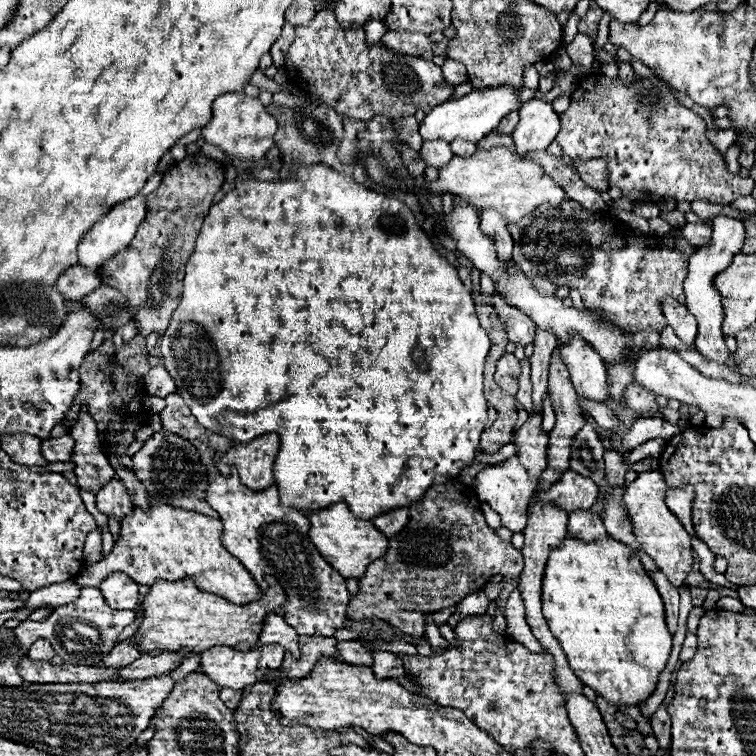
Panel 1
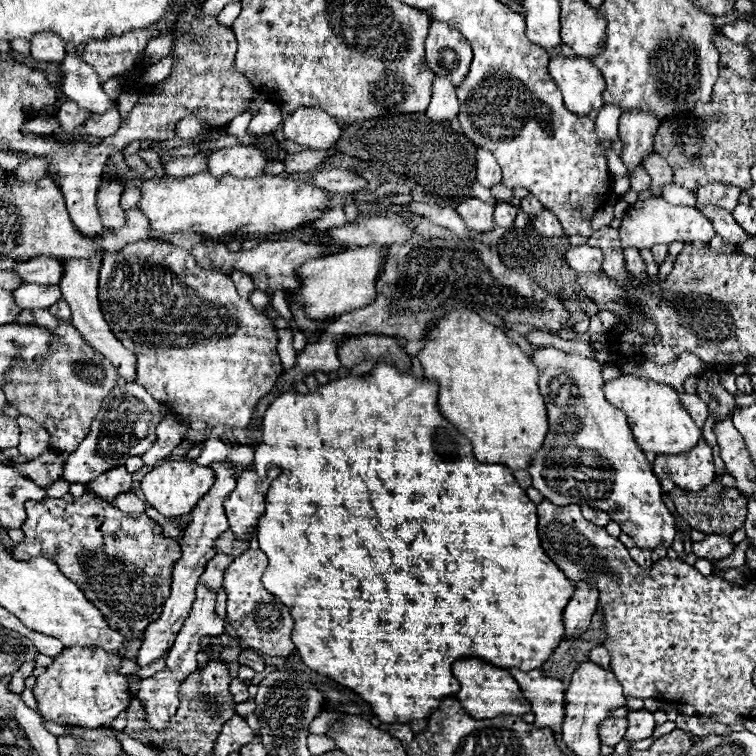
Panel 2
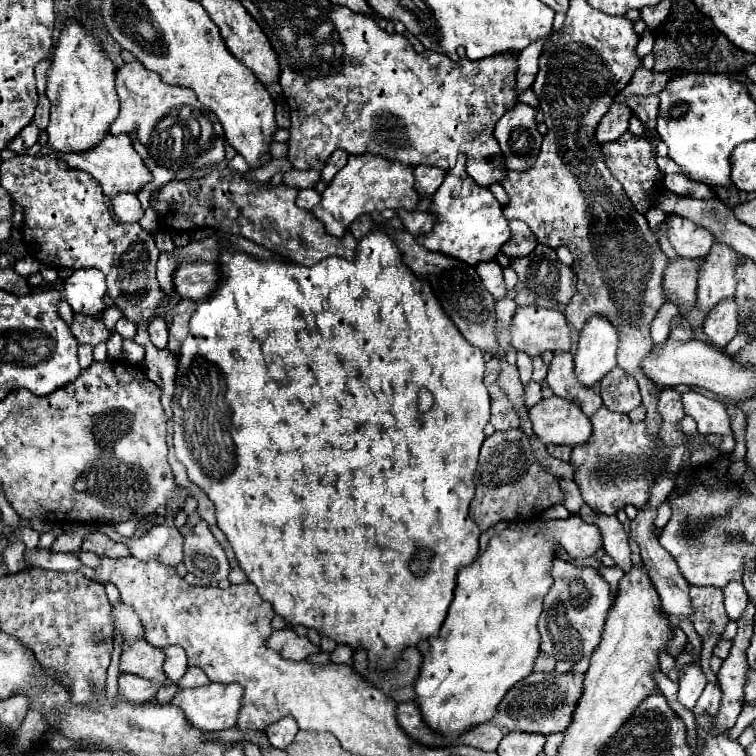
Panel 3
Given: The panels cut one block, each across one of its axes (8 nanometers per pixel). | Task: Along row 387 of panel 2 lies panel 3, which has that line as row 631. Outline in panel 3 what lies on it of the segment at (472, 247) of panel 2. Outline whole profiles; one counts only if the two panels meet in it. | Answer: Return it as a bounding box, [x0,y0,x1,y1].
[268,628,320,660]

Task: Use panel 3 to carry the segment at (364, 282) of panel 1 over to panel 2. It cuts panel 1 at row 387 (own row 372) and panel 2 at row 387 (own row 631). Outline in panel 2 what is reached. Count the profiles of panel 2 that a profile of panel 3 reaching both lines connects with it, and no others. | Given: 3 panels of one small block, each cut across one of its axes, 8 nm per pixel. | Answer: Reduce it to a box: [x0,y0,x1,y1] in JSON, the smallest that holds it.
[254,364,574,728]

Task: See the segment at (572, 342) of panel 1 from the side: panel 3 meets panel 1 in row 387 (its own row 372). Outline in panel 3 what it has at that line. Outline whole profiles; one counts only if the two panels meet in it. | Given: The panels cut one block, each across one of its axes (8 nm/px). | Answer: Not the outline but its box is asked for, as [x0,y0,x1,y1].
[574,316,618,388]

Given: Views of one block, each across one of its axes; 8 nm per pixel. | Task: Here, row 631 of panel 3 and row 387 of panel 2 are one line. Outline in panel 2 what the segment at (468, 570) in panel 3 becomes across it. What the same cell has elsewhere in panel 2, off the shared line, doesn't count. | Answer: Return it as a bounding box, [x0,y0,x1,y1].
[418,310,548,470]

